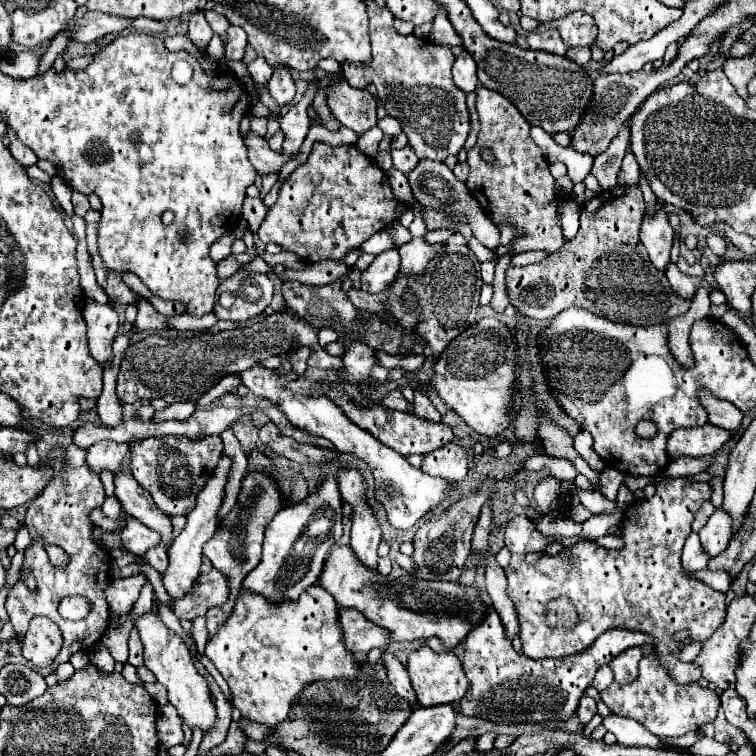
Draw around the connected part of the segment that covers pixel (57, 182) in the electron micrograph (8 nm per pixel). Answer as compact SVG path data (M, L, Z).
M53 176L51 190L53 190L53 194L55 194L59 206L63 208L63 212L71 218L75 212L73 212L73 204L71 204L71 188L67 186L67 182L65 182L61 176Z

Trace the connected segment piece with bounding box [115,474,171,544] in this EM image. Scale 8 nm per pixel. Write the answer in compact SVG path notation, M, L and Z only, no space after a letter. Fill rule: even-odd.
M115 474L115 498L119 504L123 504L123 510L143 522L145 526L157 530L167 544L171 538L171 522L169 516L159 512L155 508L155 502L151 496L137 484L137 480L131 474Z

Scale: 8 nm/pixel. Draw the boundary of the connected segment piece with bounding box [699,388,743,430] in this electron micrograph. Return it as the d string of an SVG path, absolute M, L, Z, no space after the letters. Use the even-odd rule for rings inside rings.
M705 388L699 390L699 402L707 410L709 422L713 426L719 426L719 428L725 428L725 430L735 430L741 424L743 412L739 408L735 408L731 402L715 398L709 390L705 390Z

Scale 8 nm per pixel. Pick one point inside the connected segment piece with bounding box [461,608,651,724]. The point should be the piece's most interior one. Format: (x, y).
(505, 687)

